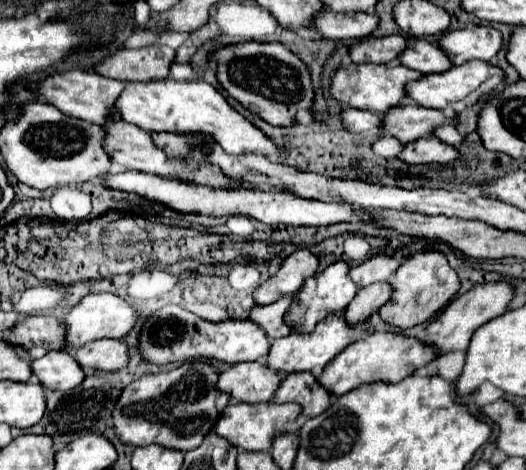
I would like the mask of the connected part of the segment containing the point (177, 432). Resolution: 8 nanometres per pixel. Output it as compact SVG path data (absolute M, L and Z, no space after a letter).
M188 360L174 370L158 372L158 374L146 374L140 380L132 382L130 386L124 388L120 400L116 402L116 406L112 410L114 430L116 430L118 438L124 444L132 444L132 446L158 444L158 446L174 448L174 450L182 450L182 452L194 450L196 446L200 446L200 442L206 438L206 434L214 428L216 418L220 418L222 410L230 402L228 394L216 390L218 376L220 376L220 372L212 364L208 364L204 360Z

